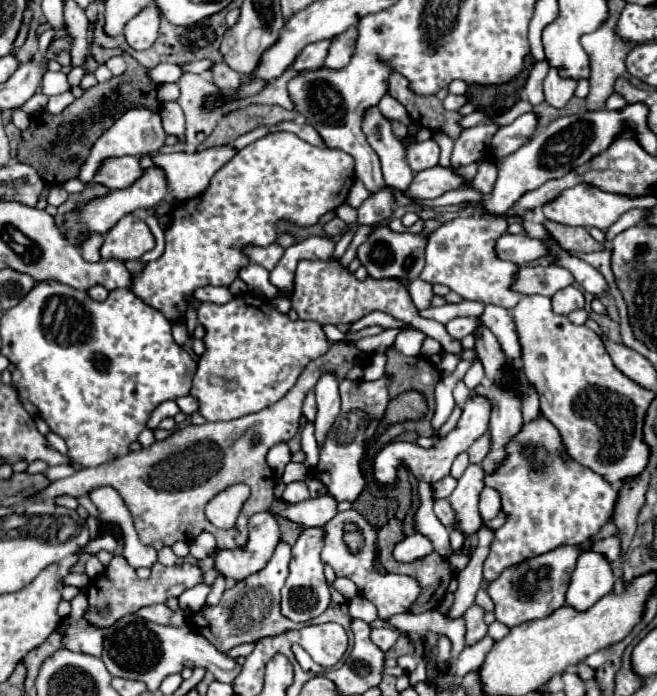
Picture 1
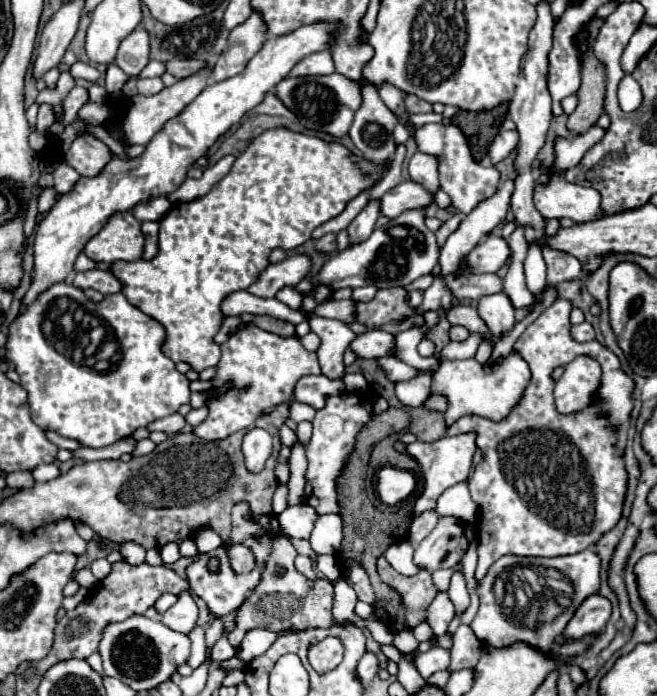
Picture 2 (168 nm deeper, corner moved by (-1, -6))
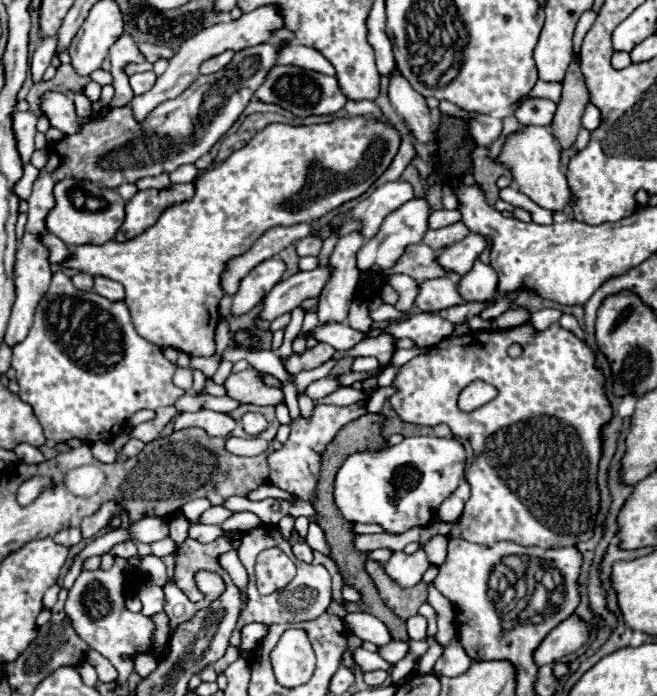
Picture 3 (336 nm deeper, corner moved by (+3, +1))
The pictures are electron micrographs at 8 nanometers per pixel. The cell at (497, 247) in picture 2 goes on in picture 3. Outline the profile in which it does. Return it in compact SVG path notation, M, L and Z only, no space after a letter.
M470 233L466 239L446 247L438 257L436 263L446 271L446 273L456 273L456 275L466 275L472 269L472 263L478 259L478 255L484 251L486 241L484 237Z

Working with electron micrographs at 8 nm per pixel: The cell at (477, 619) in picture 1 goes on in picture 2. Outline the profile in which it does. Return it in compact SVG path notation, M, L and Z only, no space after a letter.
M458 626L456 630L456 638L450 650L450 670L462 670L462 668L472 668L476 666L478 658L480 658L480 650L482 650L482 642L476 638L476 634L472 634L470 626Z

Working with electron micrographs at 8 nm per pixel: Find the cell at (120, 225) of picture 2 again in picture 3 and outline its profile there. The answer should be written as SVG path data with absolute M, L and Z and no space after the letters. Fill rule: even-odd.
M62 179L60 183L56 183L54 195L56 195L56 203L54 203L52 211L48 211L44 223L52 235L56 235L58 239L62 239L68 245L86 245L86 243L100 245L100 243L106 243L106 241L114 239L116 231L124 223L124 199L114 189L96 187L96 183L78 181L78 179ZM70 189L82 189L88 195L88 203L82 209L76 209L72 205L70 195L68 195Z

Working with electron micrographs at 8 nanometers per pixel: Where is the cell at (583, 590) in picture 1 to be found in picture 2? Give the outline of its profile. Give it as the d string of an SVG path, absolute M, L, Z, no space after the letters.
M590 594L572 616L572 622L564 628L568 640L582 638L586 632L602 632L612 614L612 604L602 594Z

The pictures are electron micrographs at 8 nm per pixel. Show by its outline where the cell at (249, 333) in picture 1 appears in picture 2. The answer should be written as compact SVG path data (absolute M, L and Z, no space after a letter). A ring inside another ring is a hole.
M256 324L242 326L228 342L220 344L220 350L222 358L218 362L216 376L210 380L190 382L190 390L208 392L208 418L194 428L194 434L204 440L220 440L236 430L250 428L254 420L266 410L288 400L302 376L320 374L316 352L308 352L298 336L280 336L274 332L266 332ZM228 382L232 386L224 392L224 396L216 398L214 392Z

